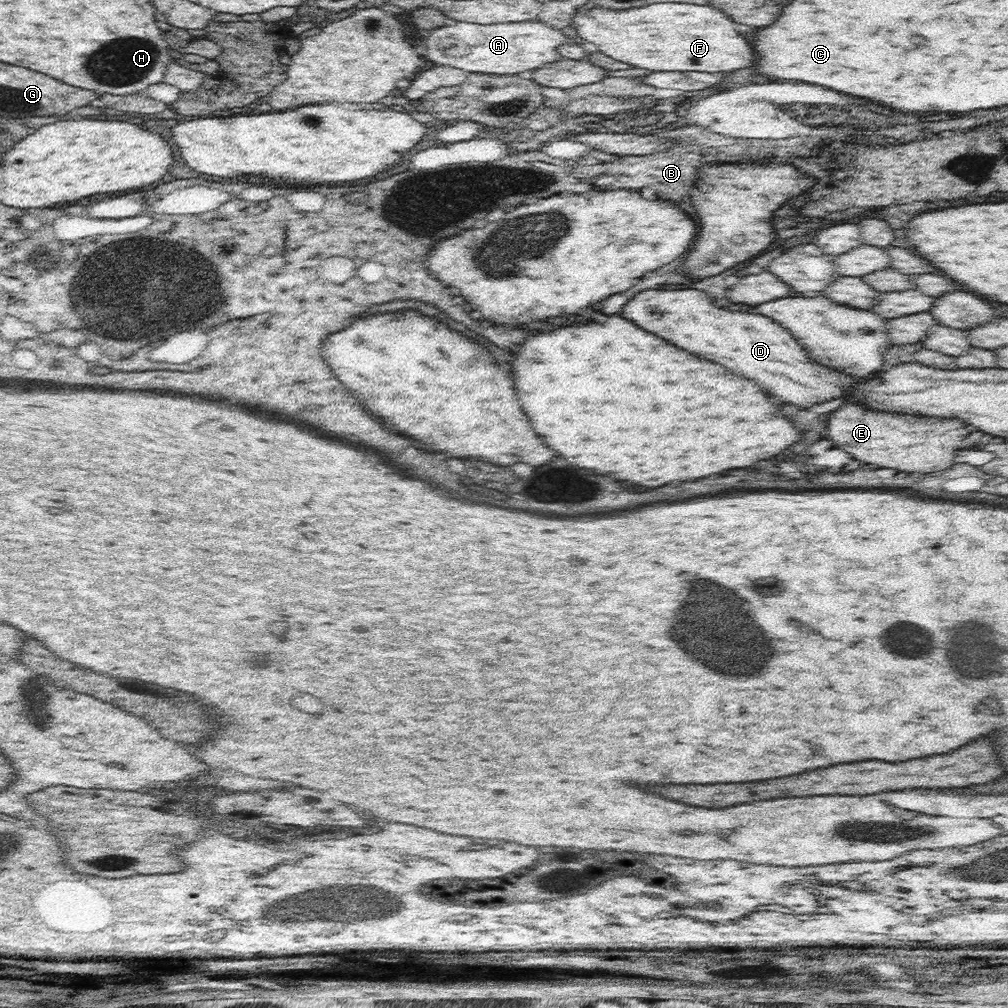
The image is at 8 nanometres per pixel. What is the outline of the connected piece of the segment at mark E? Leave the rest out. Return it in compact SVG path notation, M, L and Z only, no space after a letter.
M860 404L838 408L828 424L828 438L836 448L850 452L856 460L878 464L882 468L900 468L904 477L912 472L921 474L950 468L955 462L955 450L968 436L968 424L960 418L930 418L896 412L876 412Z

